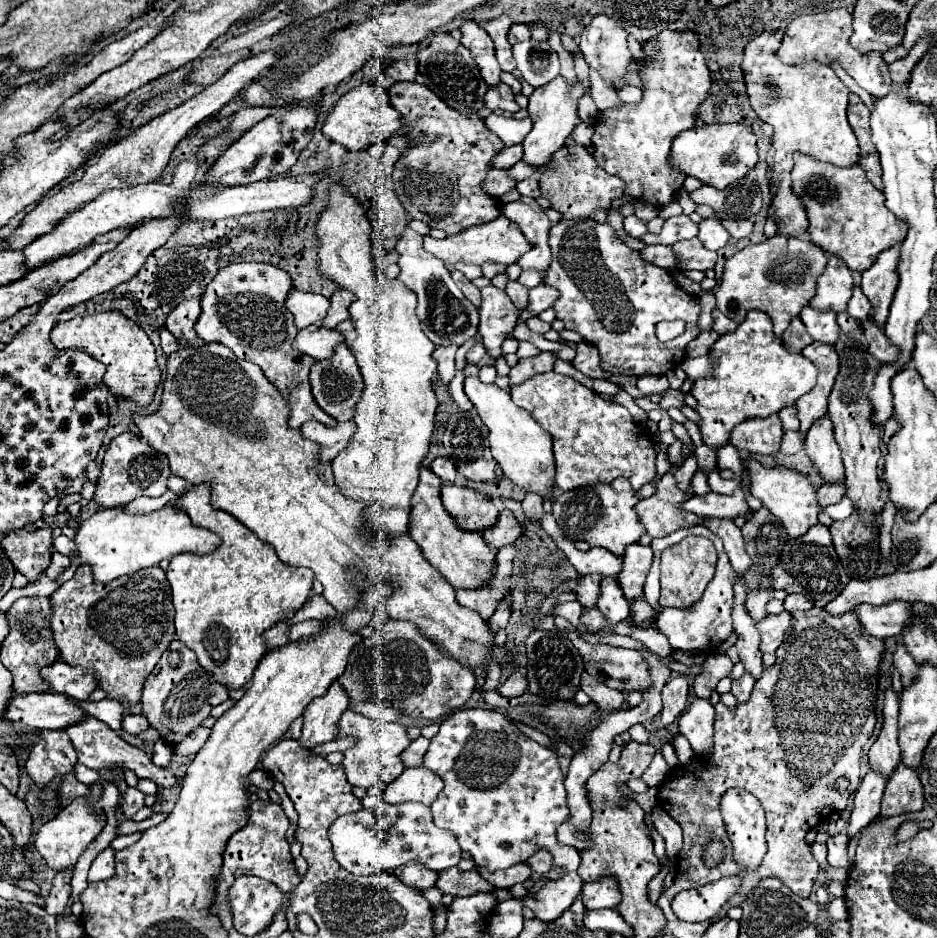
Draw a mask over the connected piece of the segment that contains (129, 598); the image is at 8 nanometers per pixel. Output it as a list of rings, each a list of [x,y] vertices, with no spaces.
[[[78,566],[76,574],[64,582],[52,596],[52,616],[50,616],[50,630],[52,638],[70,666],[82,670],[94,670],[98,686],[108,694],[108,700],[116,700],[122,704],[122,716],[130,714],[130,708],[140,702],[140,690],[148,674],[154,670],[156,662],[160,660],[162,652],[170,646],[174,638],[174,606],[170,584],[162,568],[152,566],[148,570],[138,570],[136,574],[120,576],[108,584],[92,582],[90,574],[86,574],[90,566]]]

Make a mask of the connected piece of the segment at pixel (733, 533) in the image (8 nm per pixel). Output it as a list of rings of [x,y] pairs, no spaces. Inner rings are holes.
[[[702,518],[702,524],[724,540],[724,549],[736,574],[744,576],[752,566],[744,546],[741,529],[728,518]]]

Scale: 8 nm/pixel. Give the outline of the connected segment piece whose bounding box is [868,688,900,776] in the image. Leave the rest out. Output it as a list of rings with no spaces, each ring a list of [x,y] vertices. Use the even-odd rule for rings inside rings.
[[[886,688],[884,692],[884,722],[880,736],[872,744],[868,756],[870,766],[878,768],[884,776],[890,776],[896,764],[900,762],[900,748],[898,748],[898,696],[894,688]]]

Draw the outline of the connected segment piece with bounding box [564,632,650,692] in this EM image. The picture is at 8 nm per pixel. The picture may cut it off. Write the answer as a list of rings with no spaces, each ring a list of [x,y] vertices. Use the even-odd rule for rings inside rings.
[[[564,632],[564,636],[568,636],[568,640],[578,648],[578,652],[582,654],[586,672],[592,674],[594,678],[598,678],[600,682],[604,682],[610,688],[622,690],[622,692],[630,692],[630,690],[646,690],[650,686],[650,674],[648,674],[648,664],[646,660],[636,652],[636,650],[626,650],[626,648],[616,648],[616,646],[608,646],[608,644],[590,644],[586,642],[580,634],[576,632]]]

